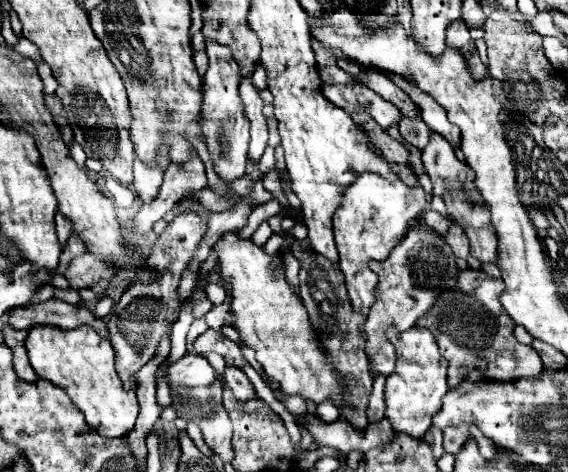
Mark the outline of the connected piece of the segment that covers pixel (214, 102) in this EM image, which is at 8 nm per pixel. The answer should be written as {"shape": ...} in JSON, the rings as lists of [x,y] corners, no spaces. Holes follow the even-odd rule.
{"shape":[[[206,39],[206,53],[210,57],[210,63],[208,63],[208,71],[204,75],[204,103],[202,103],[204,123],[202,123],[202,131],[206,137],[210,157],[214,161],[216,173],[224,181],[234,181],[234,179],[244,175],[246,157],[248,157],[248,141],[250,141],[250,133],[248,133],[250,123],[248,123],[248,117],[244,115],[244,105],[242,105],[240,93],[238,93],[240,67],[236,67],[236,59],[232,59],[232,51],[228,51],[228,47],[224,47],[212,39]],[[222,135],[226,135],[226,139],[230,143],[230,151],[226,155],[222,155],[222,151],[220,151],[220,137]]]}

